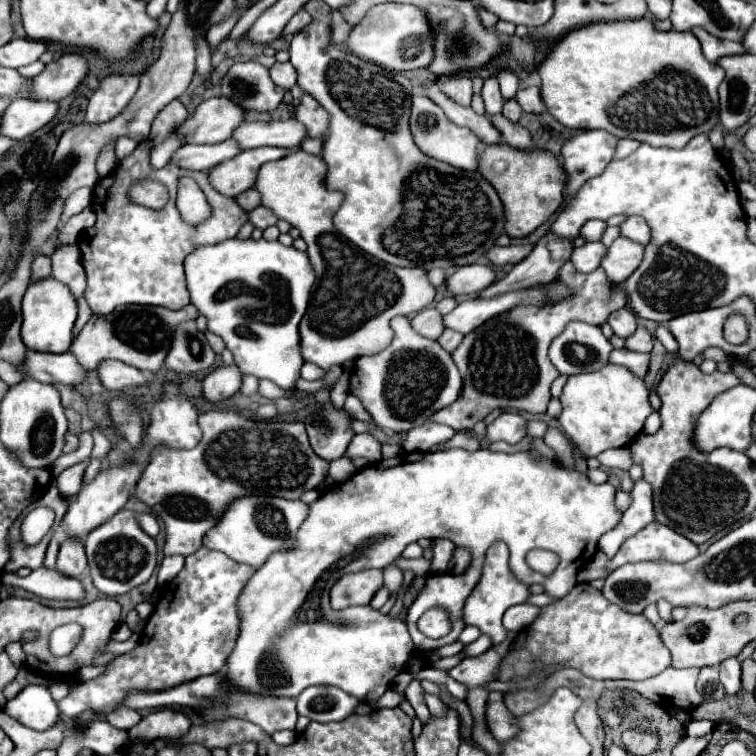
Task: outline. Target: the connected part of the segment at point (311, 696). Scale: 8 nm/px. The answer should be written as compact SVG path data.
M313 685L297 697L299 715L319 723L343 721L355 711L357 705L359 701L353 695L347 695L343 689L329 685Z

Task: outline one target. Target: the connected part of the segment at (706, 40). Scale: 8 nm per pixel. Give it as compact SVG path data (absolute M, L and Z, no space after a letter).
M693 27L691 31L693 31L695 37L699 39L699 43L701 43L701 47L703 47L703 55L705 55L707 61L711 61L711 63L717 63L721 57L727 57L727 55L745 55L745 53L747 53L741 43L717 39L717 37L709 35L703 27Z

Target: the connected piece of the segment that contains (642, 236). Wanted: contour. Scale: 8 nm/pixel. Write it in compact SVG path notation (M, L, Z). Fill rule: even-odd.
M627 217L627 221L623 221L619 229L621 229L621 237L633 239L635 243L641 245L649 243L649 227L641 217Z

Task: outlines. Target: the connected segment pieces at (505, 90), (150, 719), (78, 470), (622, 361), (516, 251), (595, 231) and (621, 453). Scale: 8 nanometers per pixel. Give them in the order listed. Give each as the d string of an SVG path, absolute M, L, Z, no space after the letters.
M501 71L499 73L499 85L501 85L501 95L503 95L503 99L505 101L509 101L509 99L513 99L515 97L515 93L517 93L517 85L519 85L519 79L517 79L517 75L515 73L511 73L511 71Z
M159 709L143 717L141 723L137 723L135 727L131 727L129 737L141 739L141 741L153 741L157 737L181 739L189 731L189 727L191 727L191 721L187 719L185 713L173 711L173 709Z
M79 463L75 467L65 469L63 473L59 473L55 477L55 485L57 485L59 493L61 493L61 499L71 499L71 497L75 497L79 493L79 489L83 485L85 467L87 467L87 463Z
M615 349L611 353L611 363L615 365L625 365L629 367L635 375L639 377L645 377L647 371L649 371L649 361L651 361L651 355L649 353L639 353L639 351L631 351L631 349Z
M509 245L509 247L491 247L487 251L489 263L493 265L515 265L521 259L525 259L535 245Z
M591 219L591 221L587 221L585 225L583 225L583 229L581 229L581 235L587 239L587 241L599 241L601 239L601 235L603 235L603 231L605 231L605 221L599 221L599 219Z
M611 449L611 451L603 451L601 455L597 455L597 461L603 467L619 467L619 469L629 469L631 463L631 455L627 449Z

